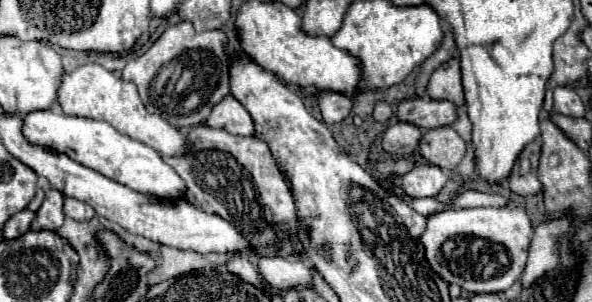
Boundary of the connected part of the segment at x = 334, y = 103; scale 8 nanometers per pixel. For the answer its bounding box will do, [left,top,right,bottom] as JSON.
[319,91,351,123]

